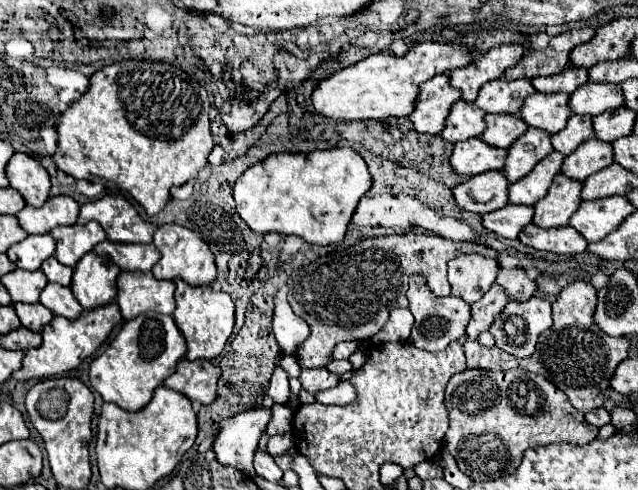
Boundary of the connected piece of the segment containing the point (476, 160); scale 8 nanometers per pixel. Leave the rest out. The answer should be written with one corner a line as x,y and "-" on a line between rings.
466,139
454,145
450,165
460,175
478,175
492,169
502,169
506,149
490,147
484,139

